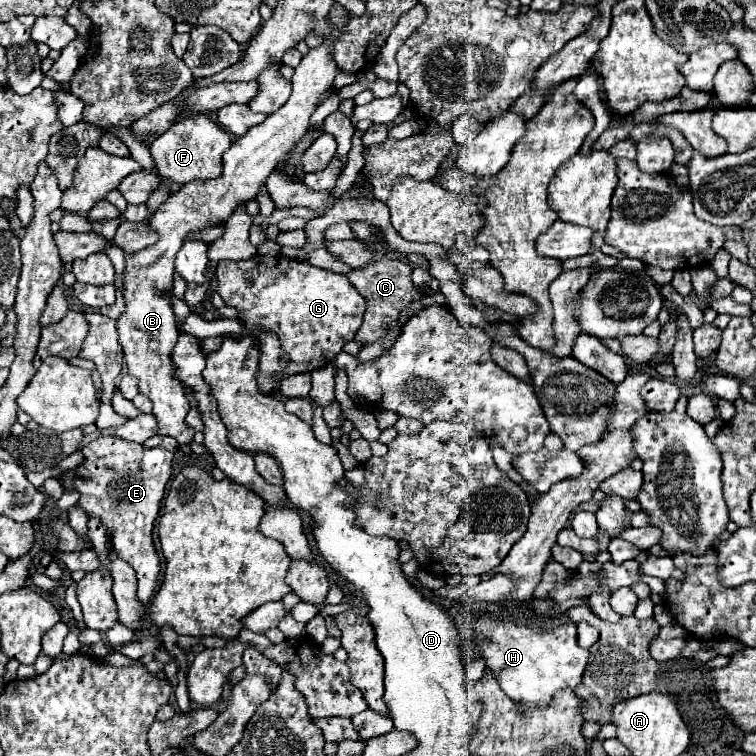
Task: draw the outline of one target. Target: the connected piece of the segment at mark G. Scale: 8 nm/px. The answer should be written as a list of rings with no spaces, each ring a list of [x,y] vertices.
[[[254,255],[246,261],[220,261],[216,267],[216,279],[216,293],[224,299],[226,305],[238,309],[236,319],[242,321],[246,329],[238,335],[228,333],[200,339],[200,349],[204,353],[212,353],[226,337],[258,339],[260,331],[272,331],[278,335],[282,351],[286,351],[290,357],[282,377],[310,373],[332,363],[342,347],[354,339],[366,311],[366,303],[350,285],[350,281],[346,281],[346,275],[338,275],[286,257]]]

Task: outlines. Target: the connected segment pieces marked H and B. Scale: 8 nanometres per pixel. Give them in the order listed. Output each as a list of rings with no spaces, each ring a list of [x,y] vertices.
[[[486,613],[476,619],[474,631],[480,637],[476,645],[486,661],[486,667],[498,679],[500,689],[518,705],[530,709],[546,707],[556,691],[576,689],[582,681],[590,653],[588,649],[578,647],[576,625],[572,621],[554,629],[542,629],[540,625],[504,621],[502,617],[490,617],[490,613]]]
[[[324,39],[320,47],[310,49],[310,53],[296,67],[296,73],[292,77],[290,99],[278,111],[274,111],[266,121],[254,125],[250,133],[238,137],[232,143],[232,147],[224,153],[222,177],[214,181],[206,181],[206,185],[198,185],[198,181],[192,181],[190,185],[184,185],[178,193],[170,195],[168,201],[162,203],[154,213],[154,217],[150,219],[150,227],[160,235],[158,243],[126,259],[126,273],[124,273],[126,311],[116,321],[118,335],[120,335],[118,341],[124,351],[126,371],[128,375],[138,379],[138,391],[152,401],[154,405],[152,415],[158,421],[158,433],[174,437],[178,445],[190,445],[194,441],[194,429],[190,429],[184,423],[190,411],[190,403],[184,395],[184,389],[182,385],[178,385],[178,381],[174,381],[174,377],[170,377],[170,369],[174,369],[174,365],[170,365],[168,355],[170,349],[174,347],[174,341],[178,339],[178,327],[170,305],[170,297],[160,295],[160,291],[172,289],[174,259],[182,243],[194,231],[226,221],[238,205],[248,203],[252,197],[256,197],[266,177],[274,171],[276,163],[304,137],[310,125],[310,115],[318,107],[318,97],[332,87],[338,71],[332,59],[334,55],[332,45],[334,41]]]

